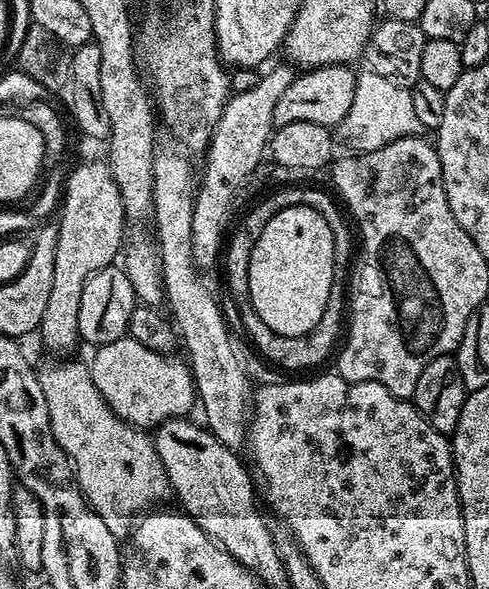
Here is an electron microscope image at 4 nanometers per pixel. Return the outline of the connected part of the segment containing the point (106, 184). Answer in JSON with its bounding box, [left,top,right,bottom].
[38,159,126,352]

